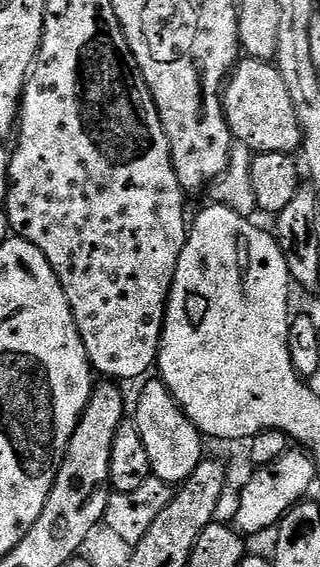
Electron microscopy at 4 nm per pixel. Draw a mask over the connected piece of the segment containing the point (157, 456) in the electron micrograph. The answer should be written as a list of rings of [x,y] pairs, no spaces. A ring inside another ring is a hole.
[[[160,378],[152,379],[146,379],[140,385],[142,388],[137,396],[135,423],[139,430],[139,438],[143,438],[143,446],[147,450],[150,473],[167,484],[180,486],[193,473],[195,466],[202,462],[203,437],[191,422],[191,418],[187,418],[177,399],[169,393],[164,382]]]

